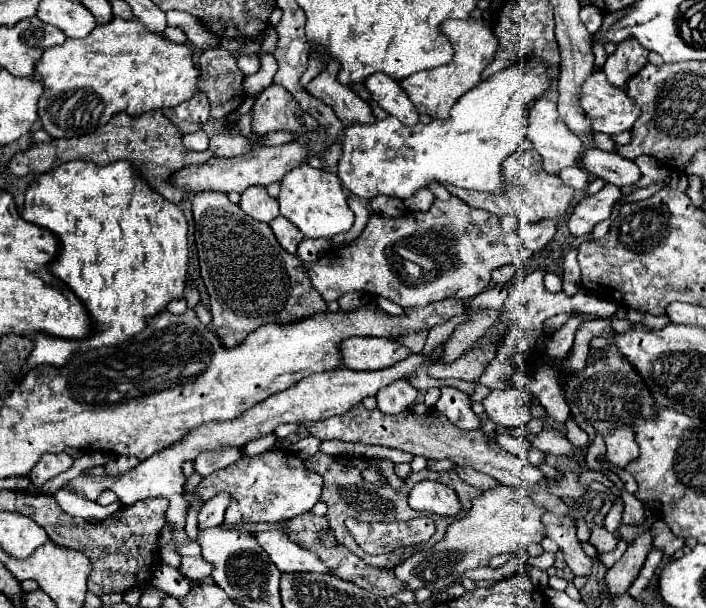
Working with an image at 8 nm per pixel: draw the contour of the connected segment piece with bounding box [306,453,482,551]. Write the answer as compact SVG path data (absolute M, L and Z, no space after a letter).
M316 453L314 457L306 459L306 467L320 473L324 477L324 491L322 491L322 501L328 505L328 521L334 529L334 535L336 539L346 545L350 551L356 549L356 543L350 541L350 533L348 529L344 527L344 521L348 517L354 517L358 521L410 521L410 519L416 519L416 517L422 517L426 513L416 513L408 507L408 491L410 487L414 487L416 483L420 481L426 481L426 479L432 479L432 481L438 481L438 483L444 483L446 487L452 487L462 503L462 511L456 515L456 517L440 517L440 515L432 515L434 523L436 523L436 533L432 537L432 545L438 543L442 537L444 537L444 531L446 527L453 522L454 519L460 519L462 515L466 515L470 511L470 503L472 499L476 499L476 495L480 495L482 491L464 483L456 471L444 471L444 473L434 473L430 469L422 469L418 473L410 473L406 479L404 479L404 485L400 489L394 489L390 483L382 483L382 485L376 485L376 483L368 483L362 473L364 473L364 467L368 465L368 459L364 457L352 457L352 455L338 455L338 457L332 457L332 455L324 455L324 453Z

